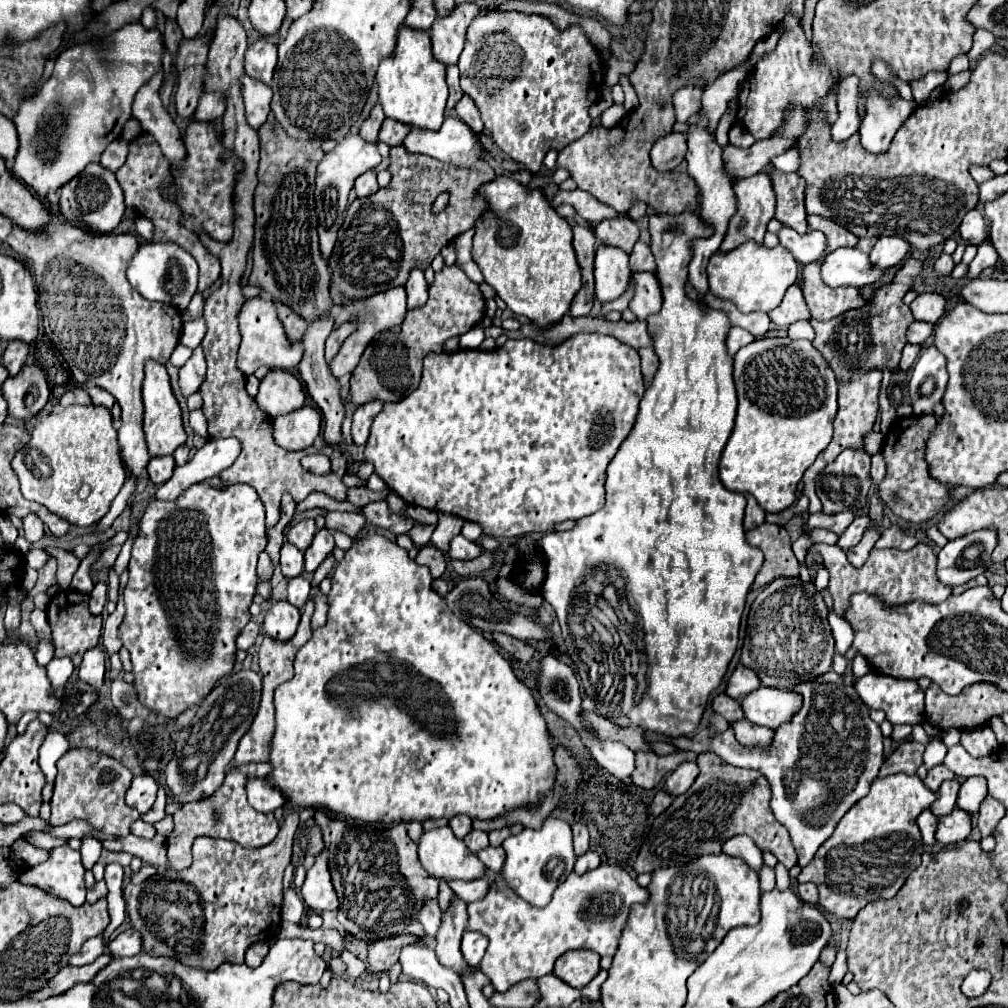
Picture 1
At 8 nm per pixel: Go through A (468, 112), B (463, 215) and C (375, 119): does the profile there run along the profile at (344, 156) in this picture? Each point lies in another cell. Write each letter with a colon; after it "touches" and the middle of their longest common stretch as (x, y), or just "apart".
A: apart
B: touches (337, 232)
C: touches (366, 139)

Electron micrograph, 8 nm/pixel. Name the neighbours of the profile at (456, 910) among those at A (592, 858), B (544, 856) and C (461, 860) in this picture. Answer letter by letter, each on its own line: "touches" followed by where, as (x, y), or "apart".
A: apart
B: apart
C: apart

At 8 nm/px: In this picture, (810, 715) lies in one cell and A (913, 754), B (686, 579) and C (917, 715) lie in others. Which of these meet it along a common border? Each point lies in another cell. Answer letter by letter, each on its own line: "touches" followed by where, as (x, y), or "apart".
A: touches (880, 767)
B: touches (678, 735)
C: touches (860, 697)

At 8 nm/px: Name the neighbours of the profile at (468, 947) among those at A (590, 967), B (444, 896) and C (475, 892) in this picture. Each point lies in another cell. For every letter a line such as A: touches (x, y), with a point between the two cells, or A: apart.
A: apart
B: apart
C: apart

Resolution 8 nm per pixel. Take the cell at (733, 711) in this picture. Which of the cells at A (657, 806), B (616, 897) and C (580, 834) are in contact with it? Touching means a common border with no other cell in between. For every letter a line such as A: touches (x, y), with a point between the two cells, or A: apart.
A: apart
B: apart
C: apart

